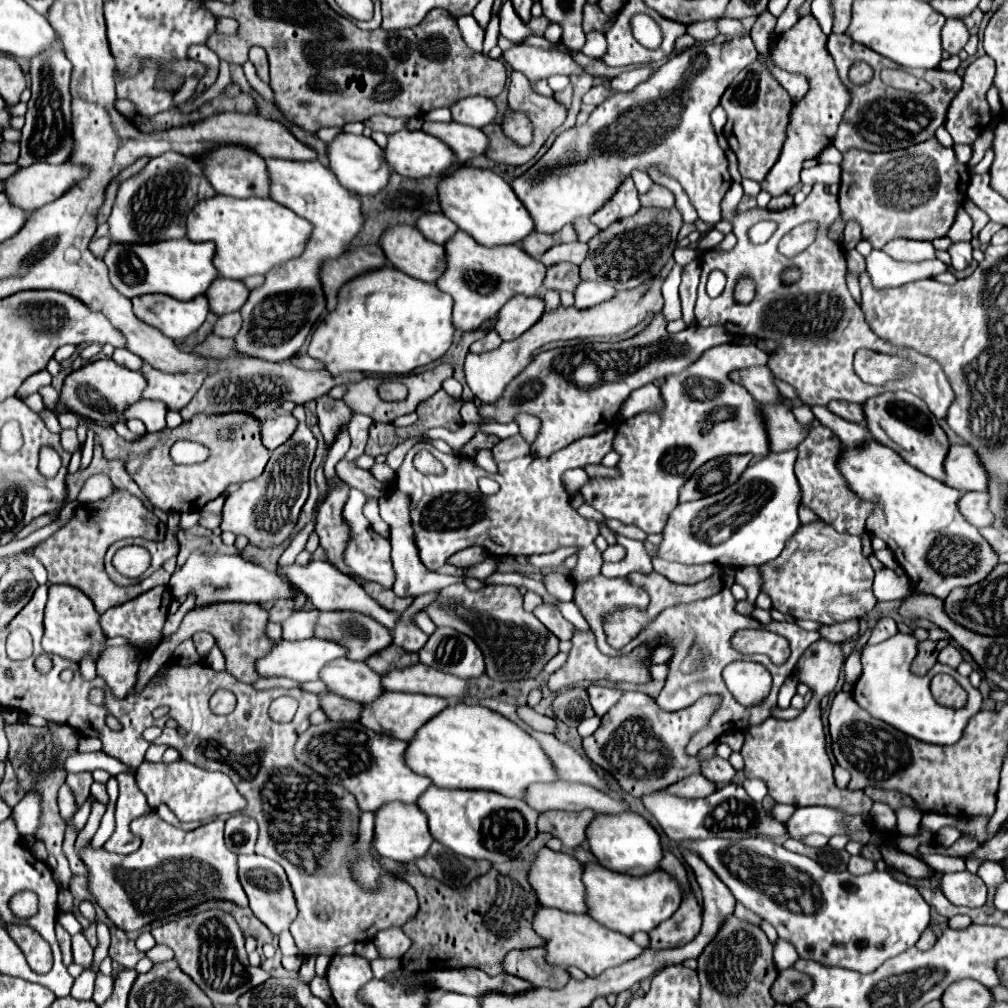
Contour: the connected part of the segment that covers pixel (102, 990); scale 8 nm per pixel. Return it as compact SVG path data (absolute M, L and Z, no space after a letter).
M100 971L96 973L96 985L94 985L94 997L92 997L92 1001L96 1005L102 1005L106 1001L108 993L112 993L112 983L114 983L112 977L106 977Z

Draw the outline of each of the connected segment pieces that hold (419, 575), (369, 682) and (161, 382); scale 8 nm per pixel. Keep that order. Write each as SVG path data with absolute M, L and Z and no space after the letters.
M388 491L384 497L380 497L380 517L390 525L390 541L392 541L392 563L396 571L396 583L394 593L398 597L416 597L420 593L428 593L432 589L440 589L442 585L456 583L456 577L438 575L428 571L418 557L414 539L412 539L412 527L410 527L410 515L408 515L408 497L400 495L398 491Z
M346 657L326 663L320 671L320 681L324 681L328 691L356 703L372 703L372 699L382 695L380 675L370 671L366 663L350 661Z
M148 363L140 367L140 373L146 377L148 383L142 393L142 399L162 401L168 409L176 409L176 411L180 411L190 403L190 399L194 397L194 393L200 389L202 381L208 375L208 371L164 373Z

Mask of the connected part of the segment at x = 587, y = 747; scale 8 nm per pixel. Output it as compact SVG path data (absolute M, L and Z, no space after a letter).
M626 691L622 693L620 701L602 717L598 731L584 739L584 753L590 757L590 761L612 773L620 787L634 797L666 789L688 775L700 773L700 761L714 757L714 745L704 747L696 757L688 757L684 747L688 739L700 727L704 727L718 703L720 697L708 695L684 711L666 713L646 693Z

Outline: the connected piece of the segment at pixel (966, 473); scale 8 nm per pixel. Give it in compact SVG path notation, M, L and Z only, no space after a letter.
M952 445L944 459L944 483L958 491L986 491L988 473L968 445Z

